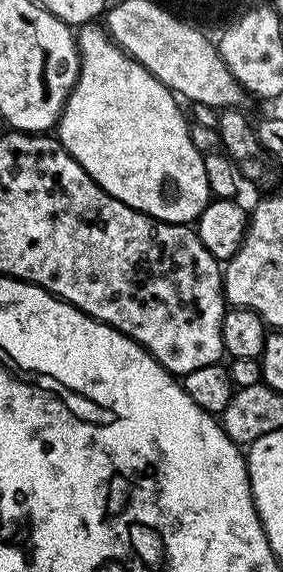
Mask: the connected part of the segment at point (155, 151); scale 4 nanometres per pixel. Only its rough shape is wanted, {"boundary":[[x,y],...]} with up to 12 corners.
{"boundary":[[100,24],[55,136],[172,225],[211,200],[173,90]]}

